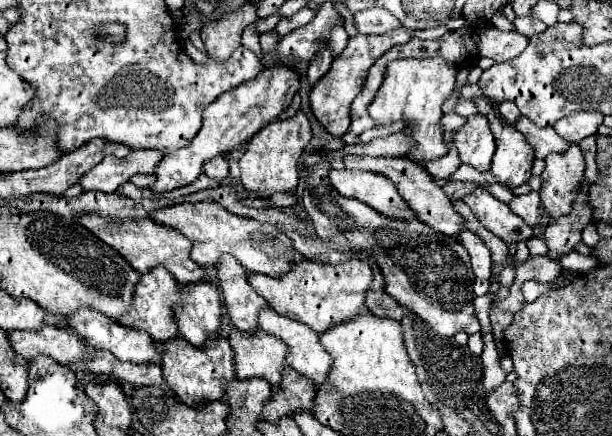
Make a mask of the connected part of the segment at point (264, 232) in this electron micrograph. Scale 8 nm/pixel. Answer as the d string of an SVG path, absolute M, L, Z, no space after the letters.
M199 202L199 204L173 204L153 212L153 220L159 224L177 228L193 242L191 258L199 266L217 266L223 254L235 256L249 272L259 272L271 278L279 278L287 274L299 260L299 252L293 246L293 240L281 232L271 230L271 224L263 224L257 220L241 218L217 206L217 202Z

